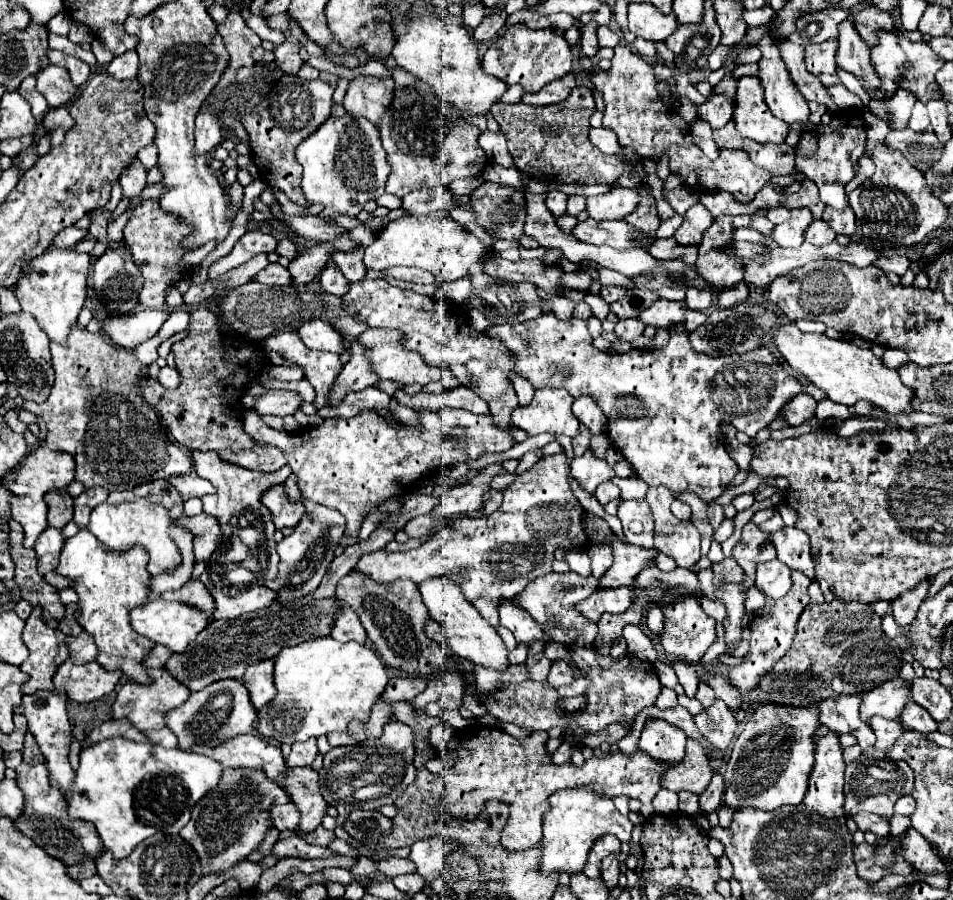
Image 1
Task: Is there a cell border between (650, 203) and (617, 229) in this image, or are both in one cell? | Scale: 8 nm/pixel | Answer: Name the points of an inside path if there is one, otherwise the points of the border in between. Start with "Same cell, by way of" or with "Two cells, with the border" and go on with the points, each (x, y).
Two cells, with the border (625, 219), (628, 222), (628, 225), (632, 225), (632, 227), (636, 229), (637, 232), (648, 234), (650, 237), (655, 236)

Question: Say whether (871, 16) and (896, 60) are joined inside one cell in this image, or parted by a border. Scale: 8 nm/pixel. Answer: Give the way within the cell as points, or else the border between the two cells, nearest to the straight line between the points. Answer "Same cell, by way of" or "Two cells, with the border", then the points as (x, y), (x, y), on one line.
Two cells, with the border (870, 47), (878, 42), (877, 32), (881, 30), (886, 30), (897, 33)

